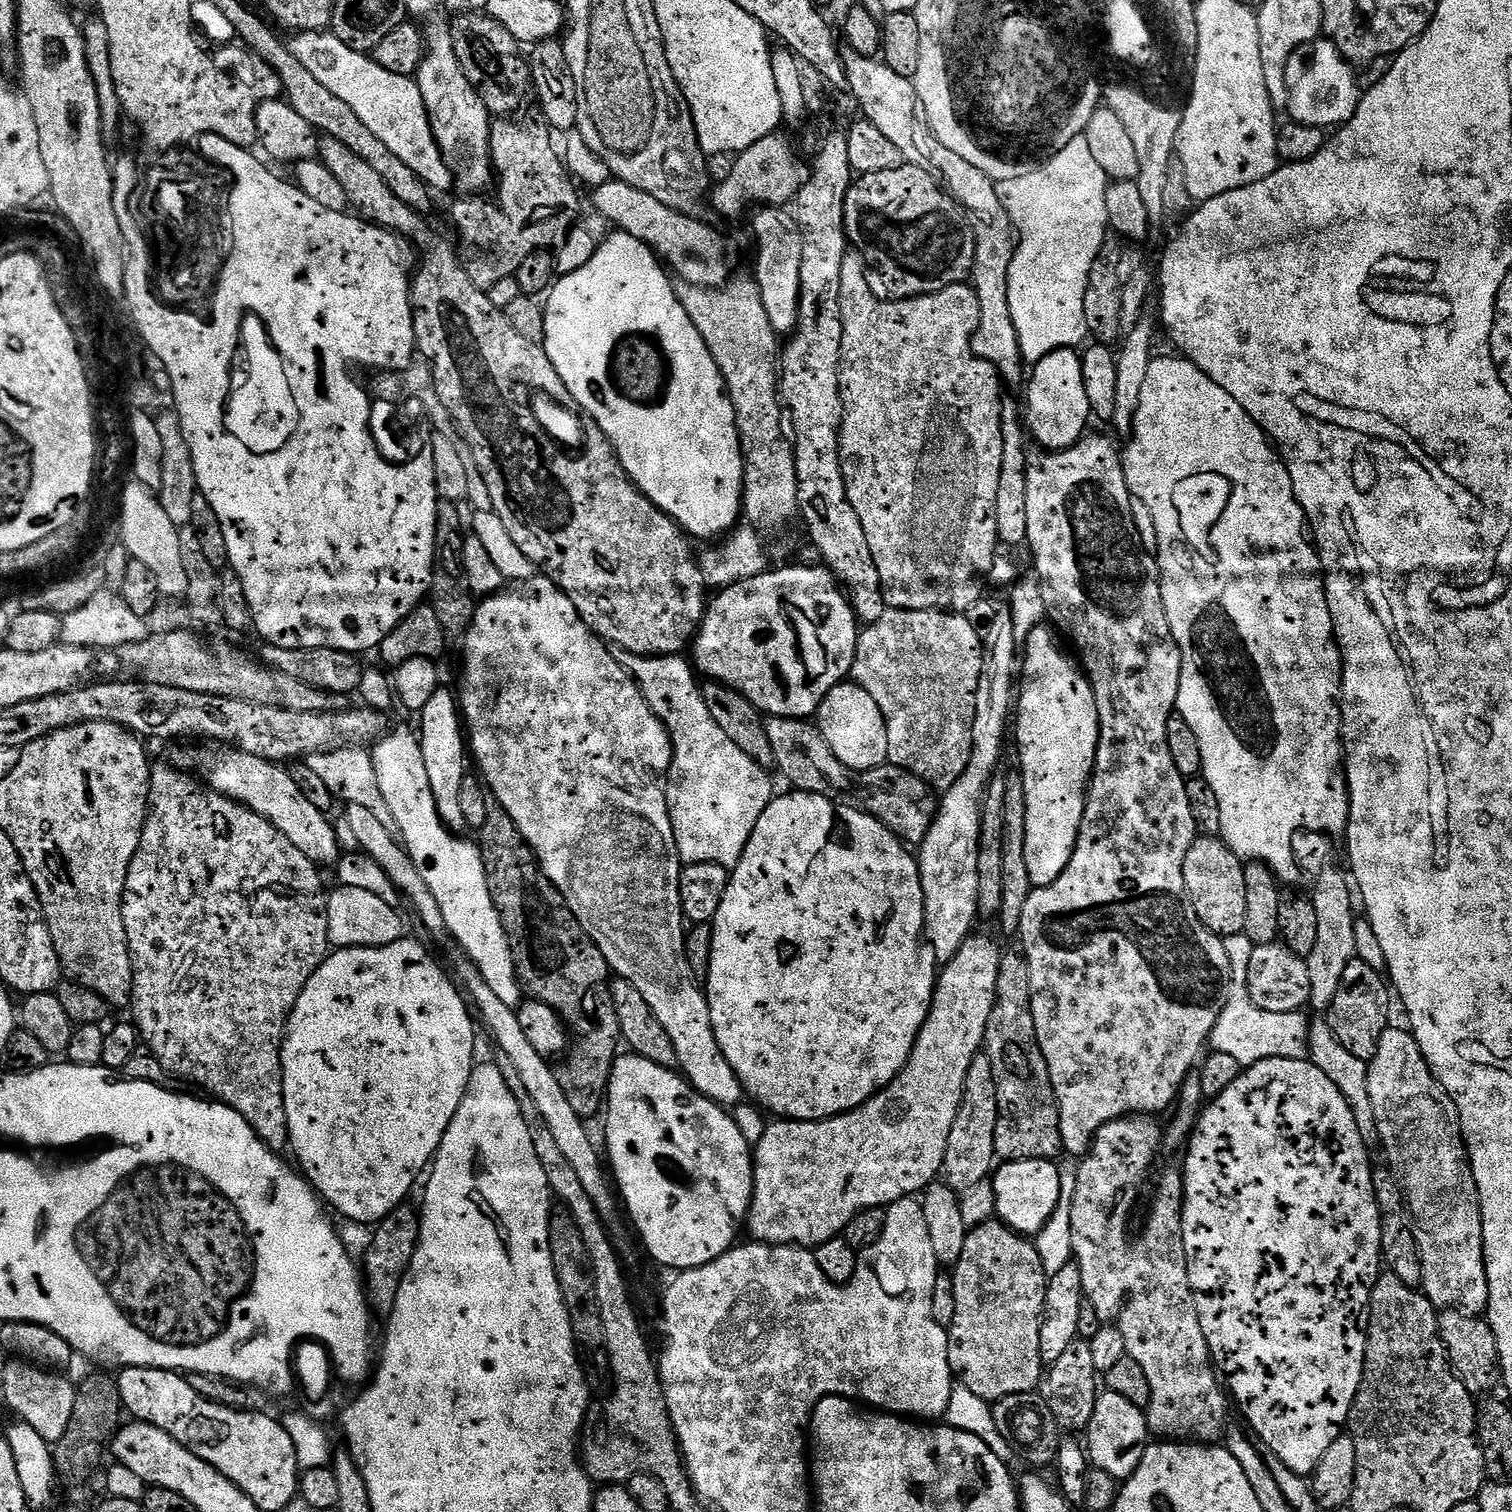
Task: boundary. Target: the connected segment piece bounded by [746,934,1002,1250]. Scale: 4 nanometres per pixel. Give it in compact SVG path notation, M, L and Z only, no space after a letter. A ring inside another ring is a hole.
M979 934L968 937L967 942L958 950L958 954L954 954L954 958L950 958L950 962L939 969L936 978L936 993L932 996L928 1017L918 1034L916 1045L906 1066L886 1087L871 1096L865 1104L858 1106L853 1112L843 1112L841 1116L829 1116L826 1120L785 1120L780 1118L772 1122L776 1124L769 1123L765 1127L762 1138L754 1146L752 1158L754 1190L752 1191L752 1209L748 1211L746 1221L746 1232L752 1235L749 1237L753 1241L761 1244L795 1244L797 1248L814 1250L822 1242L837 1239L843 1233L844 1227L860 1212L871 1208L887 1209L889 1204L915 1197L917 1194L923 1193L924 1189L941 1175L946 1158L946 1146L950 1142L950 1130L954 1130L954 1122L958 1118L958 1110L964 1097L966 1074L970 1070L974 1058L981 1055L984 1046L986 1026L990 1022L990 1014L996 1001L1001 955L1002 948L999 948L990 937L979 936Z

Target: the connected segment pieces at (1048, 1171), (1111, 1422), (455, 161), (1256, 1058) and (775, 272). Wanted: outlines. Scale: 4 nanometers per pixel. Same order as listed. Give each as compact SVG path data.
M1009 1160L995 1169L990 1183L996 1195L996 1216L1021 1236L1039 1236L1054 1214L1060 1201L1061 1169L1056 1166L1050 1160Z
M1104 1390L1096 1397L1094 1414L1086 1429L1086 1451L1093 1469L1105 1472L1112 1480L1123 1482L1138 1470L1150 1443L1148 1418L1145 1409L1134 1406L1122 1394Z
M447 31L427 33L426 51L414 75L422 90L428 121L436 139L438 150L452 172L455 191L460 194L484 194L494 184L492 167L493 117L487 106L478 98L474 86L466 78L454 54L451 35Z
M1247 995L1235 996L1225 1003L1220 1012L1210 1037L1211 1051L1230 1054L1230 1058L1238 1058L1242 1066L1251 1066L1270 1058L1302 1060L1309 1055L1310 1020L1304 1017L1303 1011L1272 1014L1259 1009Z
M764 206L759 209L760 213L752 220L752 236L756 239L756 273L754 279L760 293L762 294L762 302L766 306L766 314L770 318L770 326L777 334L791 334L796 330L796 319L798 318L798 306L800 305L800 271L802 270L802 234L796 226L796 217L791 211L785 210L780 206Z

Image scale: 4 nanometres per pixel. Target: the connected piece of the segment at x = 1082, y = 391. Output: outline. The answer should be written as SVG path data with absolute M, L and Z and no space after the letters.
M1059 348L1042 358L1031 369L1026 380L1028 409L1023 409L1027 431L1041 449L1061 452L1084 439L1084 426L1093 417L1090 398L1086 398L1086 382L1082 378L1081 353L1070 348Z

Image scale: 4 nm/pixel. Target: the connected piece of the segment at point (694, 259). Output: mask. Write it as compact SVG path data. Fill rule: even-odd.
M610 178L591 193L596 208L619 231L629 232L647 244L657 257L673 273L680 275L685 284L696 284L700 288L718 288L728 283L728 252L724 249L724 240L703 219L695 216L683 216L670 206L662 206L658 198L650 198L642 190L634 190L626 182Z

